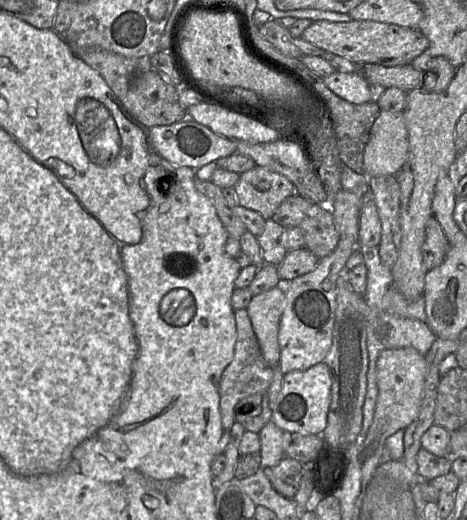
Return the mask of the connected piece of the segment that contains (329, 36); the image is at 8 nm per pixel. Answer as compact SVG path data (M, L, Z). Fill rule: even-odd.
M371 20L349 22L313 21L303 32L302 39L325 52L344 57L354 63L373 63L385 67L410 64L429 46L428 39L418 29Z

